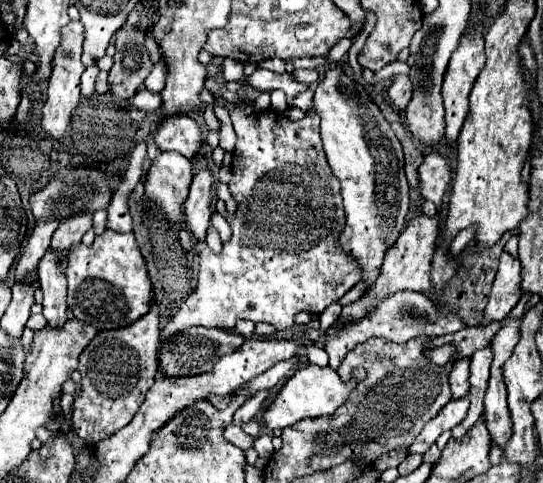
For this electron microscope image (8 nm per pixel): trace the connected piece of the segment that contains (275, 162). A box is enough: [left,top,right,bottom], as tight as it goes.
[161,107,361,341]

